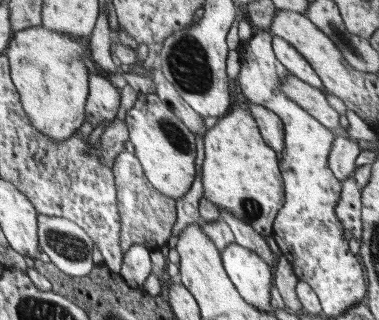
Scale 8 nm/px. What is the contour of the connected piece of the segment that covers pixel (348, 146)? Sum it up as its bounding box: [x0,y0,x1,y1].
[327,136,362,181]

